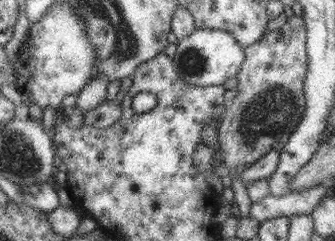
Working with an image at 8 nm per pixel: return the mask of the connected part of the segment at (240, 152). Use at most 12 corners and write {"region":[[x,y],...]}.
{"region":[[306,26],[244,48],[218,125],[225,167],[285,146],[304,109]]}

